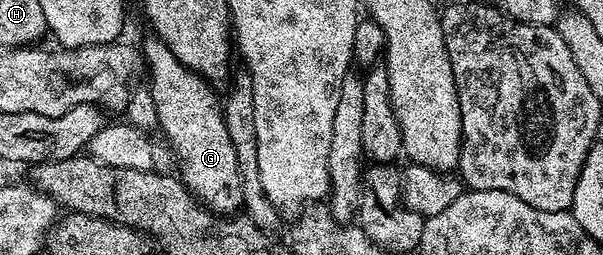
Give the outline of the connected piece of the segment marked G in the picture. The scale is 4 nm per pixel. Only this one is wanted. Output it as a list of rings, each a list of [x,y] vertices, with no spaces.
[[[151,37],[145,43],[145,55],[143,51],[143,59],[149,62],[149,80],[147,80],[147,86],[151,93],[151,101],[155,101],[155,113],[157,114],[157,127],[159,131],[165,134],[164,140],[168,143],[172,153],[179,160],[179,167],[181,163],[181,171],[179,170],[179,178],[184,183],[187,190],[193,192],[193,196],[198,199],[204,207],[208,207],[211,211],[216,211],[217,214],[226,217],[232,216],[234,213],[242,210],[243,201],[243,181],[240,180],[238,159],[235,157],[235,145],[231,145],[231,133],[227,133],[227,125],[225,124],[225,112],[223,110],[222,100],[217,99],[214,84],[210,83],[208,79],[204,79],[199,73],[195,73],[183,65],[183,61],[179,61],[179,57],[175,57],[175,53],[167,47],[167,45],[158,37]]]

